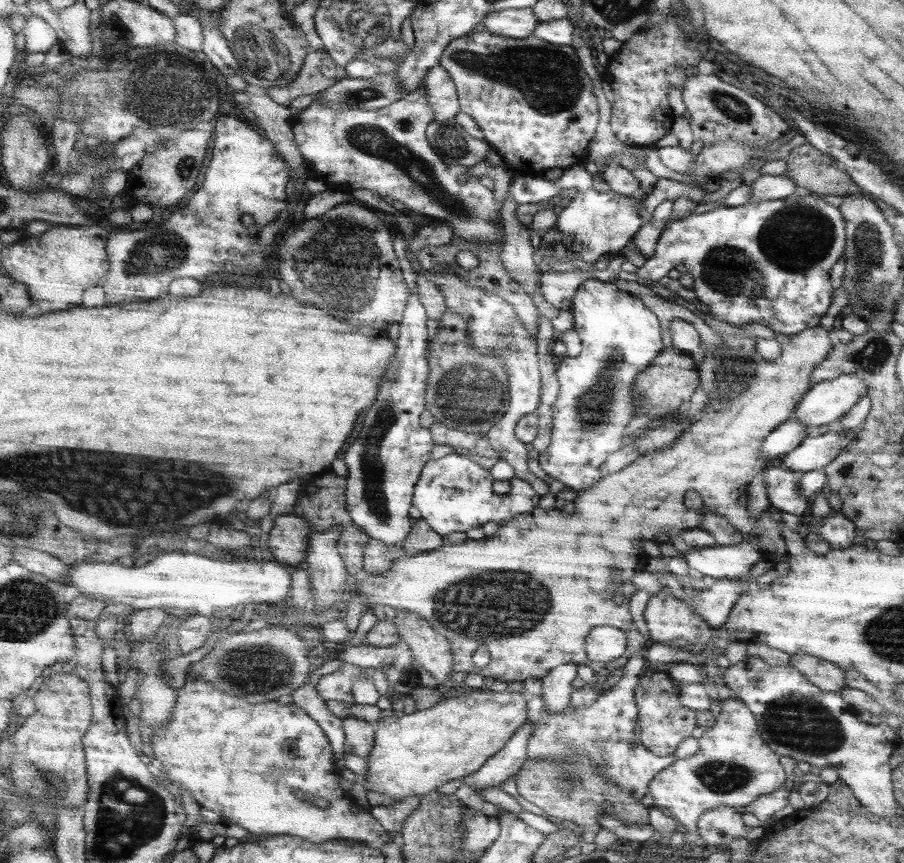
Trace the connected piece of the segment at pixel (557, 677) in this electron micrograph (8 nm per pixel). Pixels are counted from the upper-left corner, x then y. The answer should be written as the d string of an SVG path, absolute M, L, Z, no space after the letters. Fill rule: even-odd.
M562 664L547 671L547 674L542 677L540 698L545 704L543 708L547 714L553 714L553 712L568 706L569 696L573 689L571 680L575 678L576 666L577 664Z

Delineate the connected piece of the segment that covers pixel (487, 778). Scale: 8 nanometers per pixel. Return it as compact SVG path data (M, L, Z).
M527 718L527 722L507 739L505 746L497 754L491 755L477 771L463 778L463 782L479 789L499 788L499 783L515 775L526 762L526 746L533 734L533 728L534 725Z

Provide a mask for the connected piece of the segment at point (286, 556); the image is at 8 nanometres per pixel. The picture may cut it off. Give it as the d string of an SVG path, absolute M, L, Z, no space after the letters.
M282 514L274 520L267 545L277 562L303 567L310 548L311 532L311 523L305 517Z

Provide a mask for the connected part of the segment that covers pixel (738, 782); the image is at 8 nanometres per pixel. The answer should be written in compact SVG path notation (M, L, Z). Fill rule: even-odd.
M726 698L711 728L697 738L695 754L673 760L657 772L648 784L646 801L683 826L686 847L699 843L696 823L701 813L718 807L736 809L783 786L786 774L779 765L779 755L761 739L757 721L739 700Z

